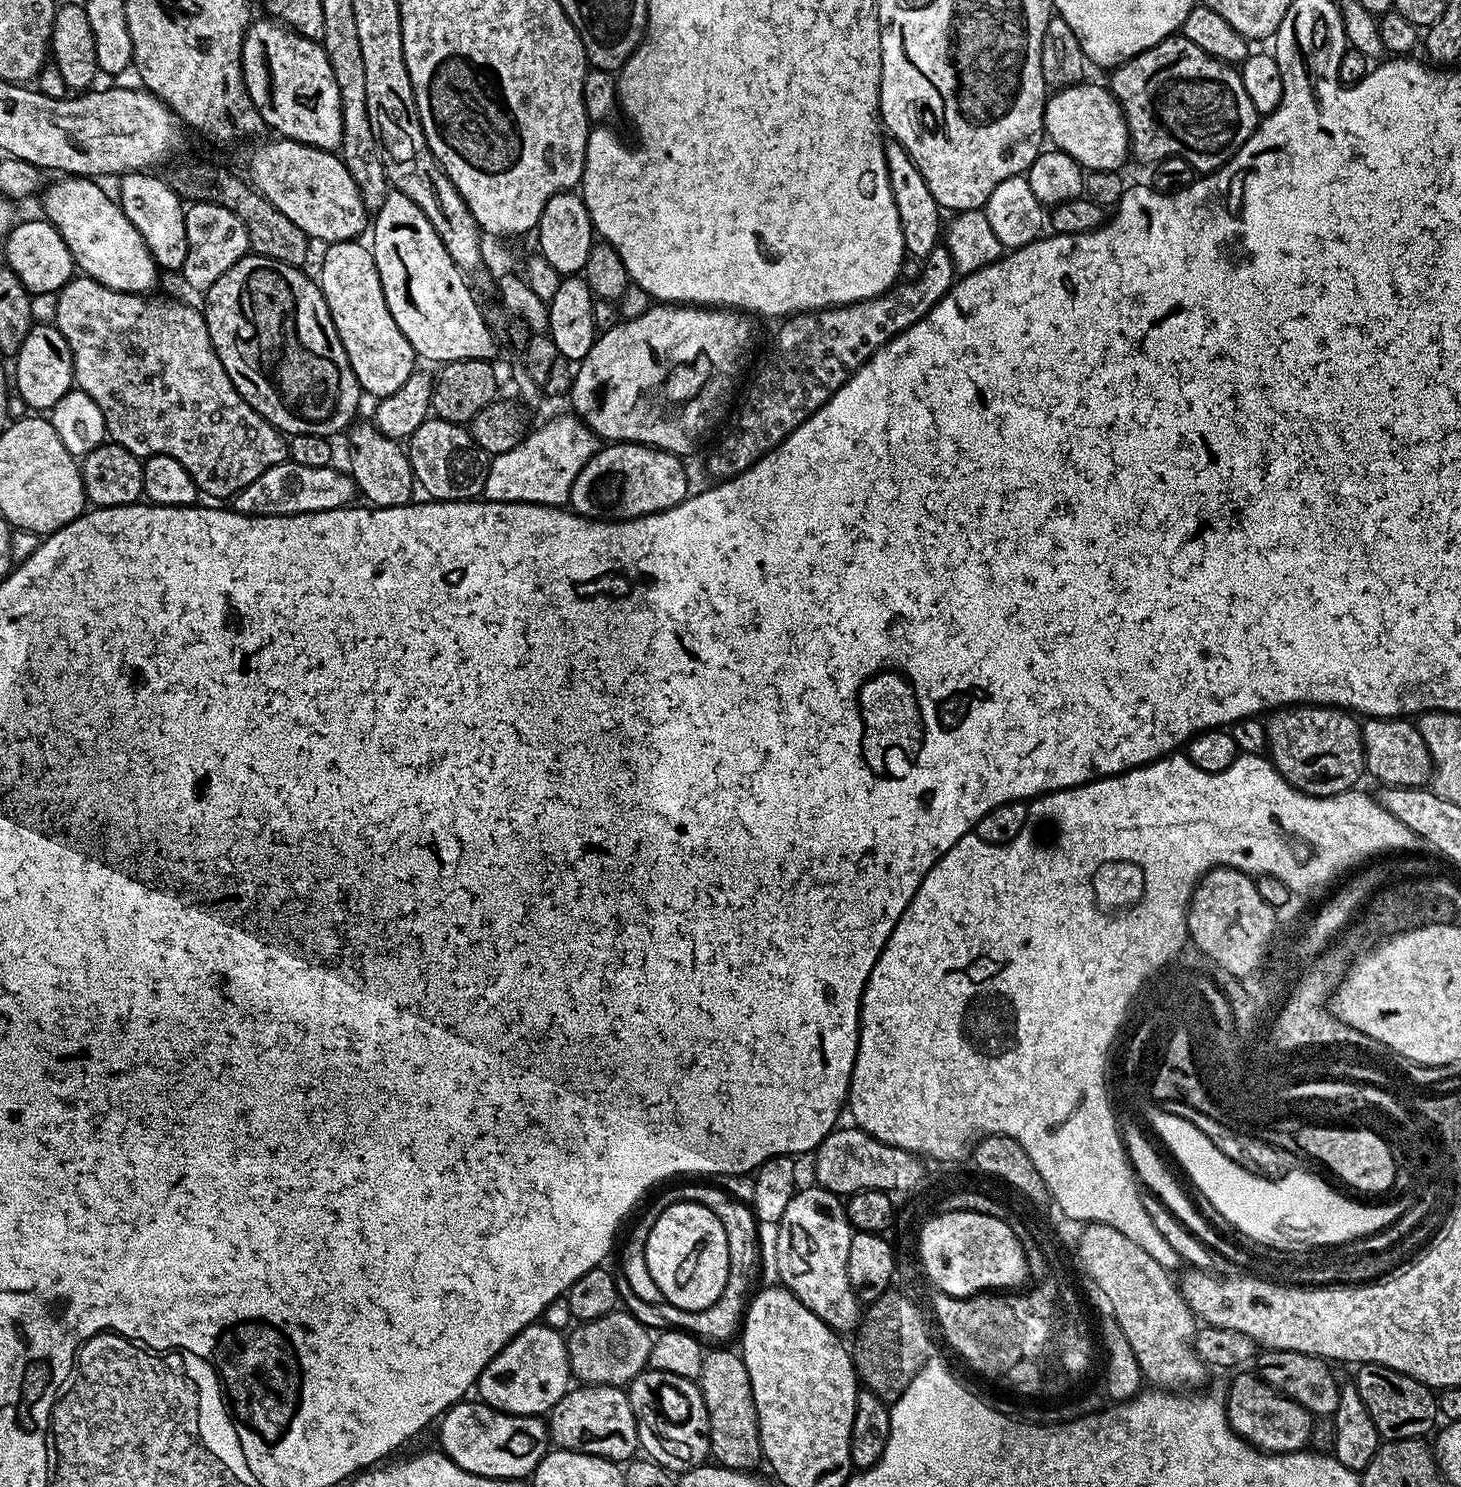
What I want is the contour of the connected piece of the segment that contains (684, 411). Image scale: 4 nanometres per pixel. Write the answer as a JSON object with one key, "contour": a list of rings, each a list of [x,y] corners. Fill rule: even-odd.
{"contour":[[[656,302],[646,310],[640,317],[633,320],[618,322],[608,332],[600,332],[592,344],[590,354],[586,354],[584,360],[579,361],[572,378],[572,400],[571,411],[584,421],[584,425],[591,429],[597,437],[608,442],[627,442],[629,444],[646,444],[649,448],[660,448],[663,452],[674,452],[681,458],[688,458],[688,455],[695,450],[703,438],[704,432],[708,432],[720,419],[729,411],[728,400],[724,395],[736,384],[740,376],[740,367],[748,356],[748,347],[752,344],[753,321],[747,315],[736,310],[726,308],[709,308],[707,306],[693,306],[691,304],[666,304]]]}

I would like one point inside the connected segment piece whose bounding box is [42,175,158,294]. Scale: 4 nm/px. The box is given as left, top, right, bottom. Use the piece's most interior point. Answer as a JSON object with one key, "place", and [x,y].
{"place":[103,243]}

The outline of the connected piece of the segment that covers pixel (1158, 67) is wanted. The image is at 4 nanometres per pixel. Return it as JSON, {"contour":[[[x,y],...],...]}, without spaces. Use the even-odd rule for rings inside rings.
{"contour":[[[1173,34],[1148,48],[1142,54],[1130,58],[1124,64],[1111,69],[1112,97],[1120,104],[1128,123],[1128,143],[1133,157],[1145,160],[1148,166],[1171,156],[1190,162],[1197,173],[1207,174],[1221,168],[1252,136],[1258,123],[1254,102],[1246,95],[1239,71],[1231,63],[1212,57],[1190,42],[1184,35]]]}

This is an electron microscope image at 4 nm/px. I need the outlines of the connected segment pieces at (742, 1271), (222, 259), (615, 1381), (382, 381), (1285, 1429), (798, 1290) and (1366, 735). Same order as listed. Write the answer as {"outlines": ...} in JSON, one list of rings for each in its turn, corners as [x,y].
{"outlines":[[[[752,1222],[749,1228],[726,1227],[726,1238],[729,1240],[728,1277],[718,1302],[714,1302],[714,1306],[706,1310],[694,1310],[692,1324],[684,1324],[684,1320],[675,1320],[671,1325],[673,1329],[689,1332],[697,1340],[707,1342],[709,1345],[712,1343],[712,1346],[724,1346],[729,1343],[725,1336],[720,1336],[720,1328],[724,1328],[724,1332],[728,1332],[728,1328],[733,1328],[737,1333],[741,1331],[744,1314],[750,1303],[745,1298],[745,1291],[747,1286],[757,1279],[756,1263],[760,1260],[760,1231],[762,1231],[761,1225],[756,1222]]],[[[207,202],[189,203],[184,213],[184,221],[186,222],[188,249],[186,250],[186,262],[182,269],[182,277],[184,276],[185,282],[190,287],[197,288],[200,294],[204,294],[207,293],[210,286],[214,286],[214,282],[218,282],[218,278],[222,278],[222,274],[226,274],[226,270],[230,270],[230,266],[237,264],[243,256],[249,255],[248,231],[238,218],[238,214],[234,214],[217,204]]],[[[623,1310],[577,1323],[566,1336],[568,1371],[575,1379],[576,1376],[580,1379],[577,1381],[581,1385],[627,1386],[636,1375],[649,1367],[653,1339],[653,1333],[648,1333],[647,1326],[638,1317]]],[[[355,239],[327,245],[323,249],[324,261],[320,264],[318,283],[330,310],[330,318],[338,330],[338,338],[342,338],[346,358],[350,358],[356,381],[367,395],[369,392],[375,398],[383,398],[394,394],[402,382],[417,371],[418,357],[406,334],[398,330],[390,306],[386,306],[371,247],[360,243],[364,242]]],[[[1240,1370],[1233,1376],[1236,1377],[1228,1384],[1224,1409],[1228,1425],[1241,1438],[1262,1452],[1303,1452],[1309,1447],[1314,1419],[1311,1412],[1281,1392],[1275,1392],[1255,1371]]],[[[819,1186],[801,1187],[790,1198],[790,1206],[786,1206],[786,1214],[782,1214],[776,1232],[776,1272],[780,1275],[779,1283],[800,1299],[822,1322],[826,1322],[837,1333],[851,1333],[862,1319],[862,1304],[852,1291],[848,1263],[850,1262],[850,1242],[853,1227],[848,1221],[848,1209],[841,1197],[828,1189]]],[[[1365,719],[1360,729],[1360,737],[1364,743],[1364,767],[1367,775],[1380,780],[1381,785],[1419,788],[1429,783],[1433,769],[1430,750],[1422,738],[1419,727],[1411,719]]]]}

